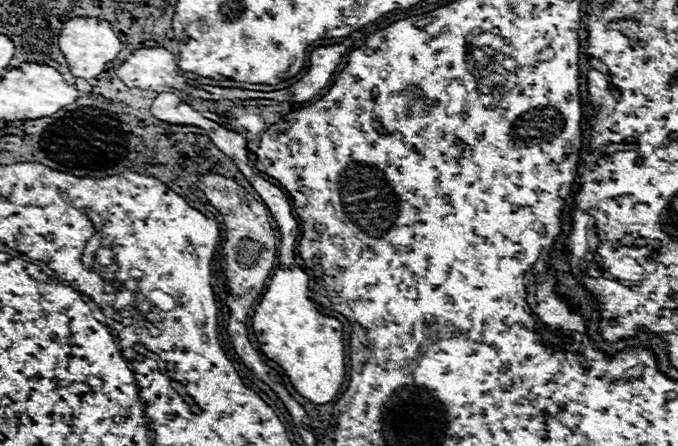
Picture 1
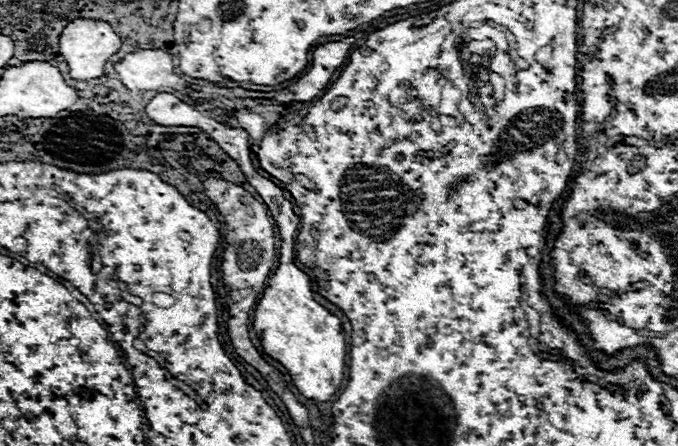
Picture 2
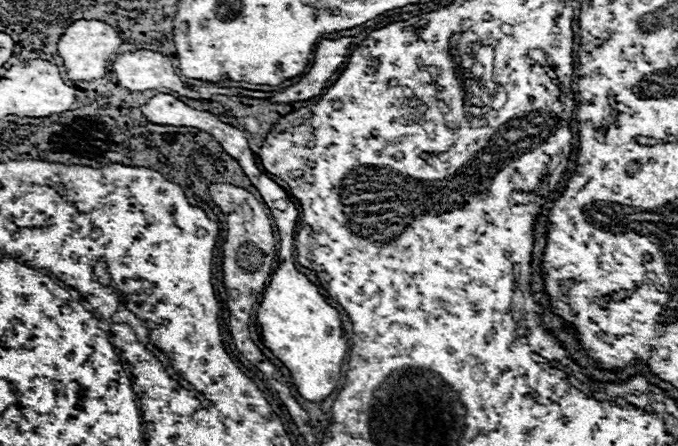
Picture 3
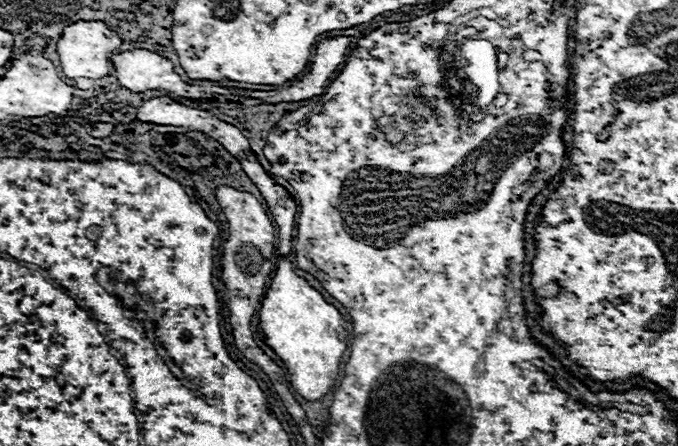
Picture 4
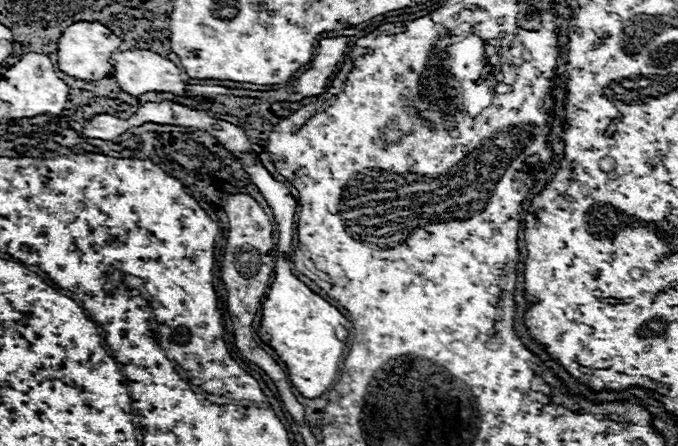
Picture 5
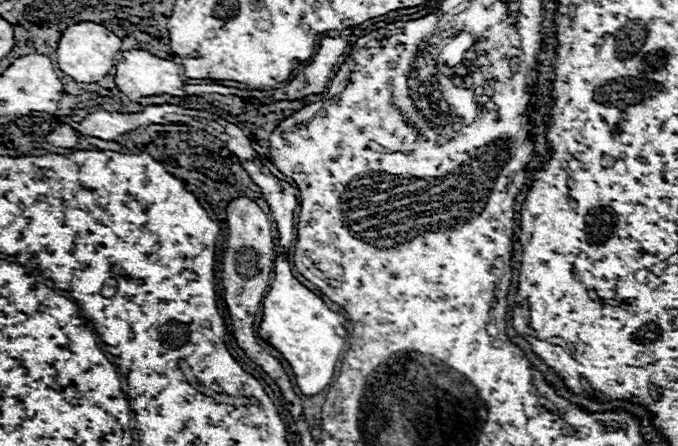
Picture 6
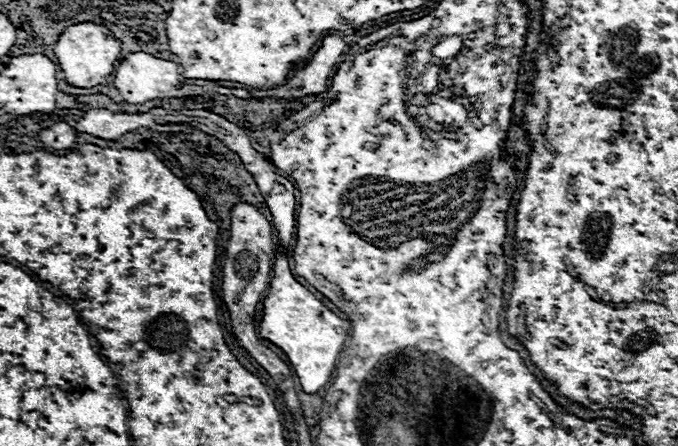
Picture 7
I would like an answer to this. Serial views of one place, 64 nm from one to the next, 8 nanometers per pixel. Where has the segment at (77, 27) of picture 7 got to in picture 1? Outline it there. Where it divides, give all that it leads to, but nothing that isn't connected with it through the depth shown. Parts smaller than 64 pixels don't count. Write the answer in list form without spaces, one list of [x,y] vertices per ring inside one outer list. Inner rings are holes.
[[[74,18],[74,20],[68,20],[60,32],[60,50],[70,66],[70,72],[72,76],[76,78],[96,78],[98,74],[102,74],[104,66],[108,62],[112,62],[118,52],[122,50],[122,42],[116,38],[116,34],[112,32],[110,24],[106,20],[100,20],[100,18]]]

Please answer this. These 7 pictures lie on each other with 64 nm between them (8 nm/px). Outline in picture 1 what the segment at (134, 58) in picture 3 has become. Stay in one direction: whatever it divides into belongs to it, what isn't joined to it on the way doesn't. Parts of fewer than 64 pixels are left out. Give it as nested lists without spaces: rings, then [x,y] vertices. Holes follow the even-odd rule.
[[[140,48],[132,52],[124,64],[116,68],[116,76],[130,88],[142,88],[142,90],[154,90],[160,92],[162,86],[170,86],[170,82],[178,76],[176,56],[170,54],[166,48]]]

